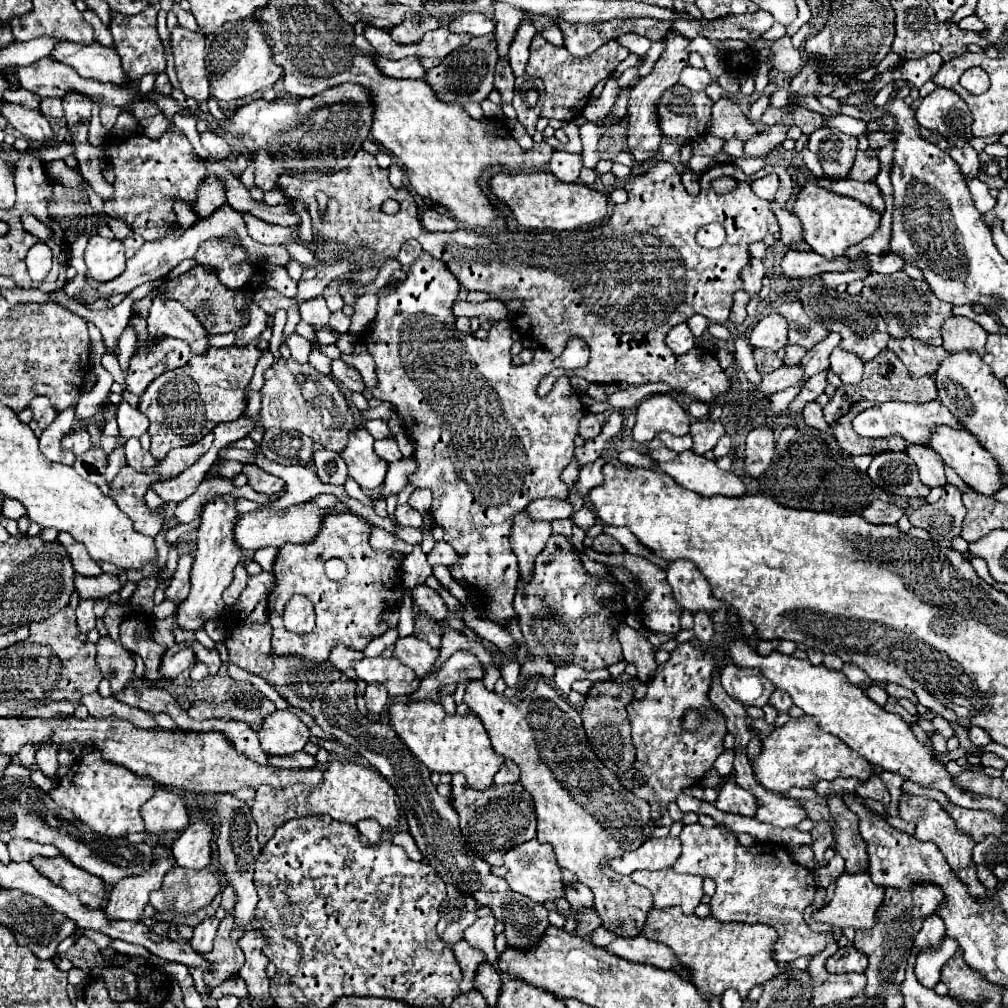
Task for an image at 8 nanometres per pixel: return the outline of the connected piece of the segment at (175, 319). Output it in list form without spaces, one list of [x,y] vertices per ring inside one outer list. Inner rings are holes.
[[[155,297],[149,311],[149,333],[155,337],[175,337],[185,341],[195,355],[205,355],[209,345],[209,333],[181,303],[167,297]]]

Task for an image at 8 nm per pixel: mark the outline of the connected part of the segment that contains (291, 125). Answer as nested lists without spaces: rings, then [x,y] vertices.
[[[343,83],[313,99],[255,99],[239,107],[233,117],[219,121],[219,127],[241,137],[247,157],[255,161],[255,187],[261,191],[271,191],[277,189],[277,177],[285,173],[285,165],[291,165],[287,163],[289,159],[299,161],[319,157],[329,163],[331,159],[337,159],[337,163],[349,165],[353,155],[361,149],[361,143],[369,137],[371,119],[373,111],[365,89],[355,83]]]

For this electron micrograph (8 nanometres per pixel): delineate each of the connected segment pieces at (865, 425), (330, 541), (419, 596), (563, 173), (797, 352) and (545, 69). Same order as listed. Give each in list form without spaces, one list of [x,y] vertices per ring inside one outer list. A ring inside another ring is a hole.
[[[931,401],[931,403],[923,403],[923,405],[915,405],[915,403],[879,403],[875,407],[865,409],[863,413],[859,413],[853,419],[853,429],[857,433],[861,433],[863,437],[887,437],[887,435],[899,433],[911,445],[913,443],[929,445],[933,429],[937,429],[941,425],[949,425],[951,429],[963,429],[961,423],[949,413],[949,409],[945,409],[945,405],[941,401]]]
[[[349,511],[329,517],[317,541],[309,545],[285,543],[279,549],[273,565],[275,587],[269,593],[269,623],[273,627],[275,655],[295,655],[321,663],[329,657],[337,643],[363,651],[371,639],[381,637],[389,629],[385,611],[397,607],[405,591],[401,579],[401,559],[405,553],[371,549],[369,535],[371,525],[363,517]],[[327,559],[345,561],[347,575],[343,581],[329,581],[329,577],[325,577],[323,565]],[[297,593],[309,595],[317,613],[317,627],[305,635],[285,631],[283,627],[283,607]]]
[[[419,585],[413,589],[413,595],[415,595],[417,605],[421,605],[427,611],[427,615],[431,615],[439,623],[447,623],[447,605],[435,589]]]
[[[555,151],[549,159],[551,173],[557,175],[565,183],[577,183],[581,167],[583,167],[581,155],[573,155],[567,151]]]
[[[793,345],[793,347],[785,347],[785,359],[783,359],[783,363],[787,365],[787,367],[795,367],[795,365],[799,365],[801,363],[801,359],[803,359],[803,355],[805,355],[807,351],[805,349],[801,349],[799,345]]]
[[[535,35],[531,41],[531,57],[527,63],[527,73],[533,77],[539,77],[545,83],[545,103],[541,117],[547,119],[559,119],[559,121],[573,121],[581,115],[583,107],[587,105],[587,99],[593,91],[593,87],[605,79],[611,77],[617,65],[629,55],[629,51],[623,45],[617,45],[617,41],[607,41],[597,51],[593,51],[585,59],[573,57],[565,47],[555,47],[549,41],[545,41],[541,35]]]

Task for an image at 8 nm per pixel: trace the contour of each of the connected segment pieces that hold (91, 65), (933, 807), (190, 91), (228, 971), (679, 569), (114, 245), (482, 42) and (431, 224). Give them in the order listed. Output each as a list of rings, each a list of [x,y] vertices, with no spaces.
[[[69,41],[61,45],[57,43],[49,57],[53,61],[59,61],[63,65],[77,69],[81,77],[89,77],[89,79],[97,79],[113,85],[131,83],[125,71],[121,69],[121,59],[117,51],[103,47],[99,43],[95,45],[73,45]]]
[[[901,795],[899,799],[899,817],[905,819],[905,821],[913,821],[917,823],[917,829],[915,829],[915,837],[921,839],[921,841],[933,841],[941,853],[945,855],[945,859],[949,861],[953,873],[963,881],[967,883],[969,891],[977,897],[977,899],[985,899],[985,893],[987,889],[981,885],[981,881],[977,879],[975,875],[975,863],[971,859],[971,851],[975,847],[975,841],[965,835],[963,831],[957,829],[955,821],[949,817],[949,813],[945,809],[941,809],[941,805],[935,801],[935,799],[929,799],[929,797],[917,797],[917,795]]]
[[[177,25],[171,31],[171,47],[181,91],[187,97],[193,97],[197,103],[205,103],[211,97],[209,77],[203,61],[205,37],[201,33],[191,33]]]
[[[227,913],[220,921],[215,943],[213,943],[213,951],[204,956],[214,967],[213,971],[204,974],[205,984],[211,989],[220,985],[229,977],[237,975],[239,969],[245,963],[245,955],[243,955],[241,947],[237,943],[233,943],[231,937],[229,937],[233,925],[235,925],[233,913]]]
[[[673,561],[667,567],[667,581],[673,587],[673,595],[685,611],[699,613],[717,611],[723,603],[711,597],[709,583],[691,561]]]
[[[93,235],[85,249],[85,263],[89,275],[99,281],[111,281],[125,271],[125,249],[123,243],[117,239],[103,239]]]
[[[495,35],[473,37],[469,45],[455,49],[449,57],[445,57],[439,67],[429,69],[425,81],[433,85],[437,95],[447,95],[445,101],[455,101],[457,95],[467,95],[467,99],[471,101],[483,101],[493,91],[493,73],[495,73],[497,59],[499,55],[497,55]]]
[[[425,209],[423,227],[427,231],[433,231],[433,233],[437,233],[437,231],[455,231],[457,223],[451,217],[437,213],[437,209]]]

